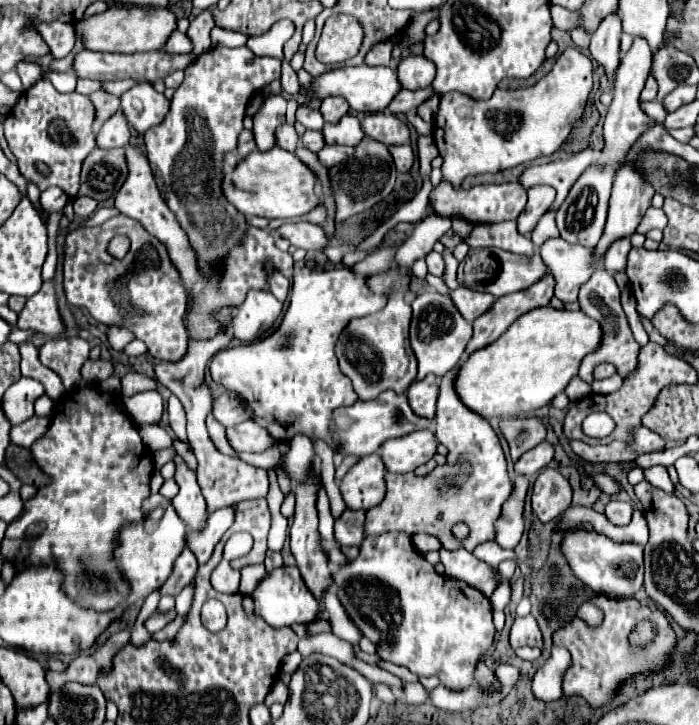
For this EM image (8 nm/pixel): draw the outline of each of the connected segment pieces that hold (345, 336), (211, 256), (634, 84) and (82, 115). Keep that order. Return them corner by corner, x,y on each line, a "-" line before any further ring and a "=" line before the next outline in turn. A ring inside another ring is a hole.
400,269
372,275
368,279
368,285
374,293
388,293
386,307
368,317
350,321
348,329
344,329
344,333
340,335
340,341
336,345
340,369
350,377
360,401
372,401
388,389
392,389
394,393
404,393
416,379
416,357
408,341
412,309
408,303
404,303
404,291
408,289
408,283
410,279
402,279
=
214,47
202,53
198,61
192,63
184,73
186,73
184,83
176,89
168,115
162,119
162,123
154,125
152,129
148,129
148,133
144,133
144,145
148,151
148,159
160,195
176,215
180,227
186,231
188,241
196,253
200,273
208,277
210,283
218,283
220,261
226,257
230,249
242,243
248,231
246,217
232,203
228,203
228,199
222,193
224,155
236,151
238,135
244,129
242,121
244,121
248,99
254,93
264,89
268,83
280,79
282,61
276,57
258,57
248,47
238,47
238,49
=
634,39
634,45
630,51
622,57
620,69
616,71
616,83
614,83
614,99
610,103
606,121
604,121
604,149
600,157
580,175
580,179
572,185
566,201
556,213
556,223
560,229
560,237
568,243
578,243
584,247
596,247
604,223
606,223
606,213
608,213
608,199
610,199
610,189
614,181
614,173
618,171
620,163
624,161
628,149
636,143
640,133
648,129
652,123
650,117
640,109
640,93
644,89
648,71
650,71
650,61
652,61
652,51
644,39
=
48,77
38,79
26,93
22,93
20,101
6,117
4,135
10,151
18,159
18,169
26,181
34,183
40,191
56,185
66,191
68,197
74,197
80,187
82,161
96,147
92,121
94,105
90,99
76,91
58,93
-
34,161
44,161
52,173
48,177
40,175
34,167

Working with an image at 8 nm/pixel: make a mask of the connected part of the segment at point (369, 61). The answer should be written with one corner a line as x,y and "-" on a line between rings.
390,40
377,44
366,54
365,64
370,66
388,66
392,49
393,43

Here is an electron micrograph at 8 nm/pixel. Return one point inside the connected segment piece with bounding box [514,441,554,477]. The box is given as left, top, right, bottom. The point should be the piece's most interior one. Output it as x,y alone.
535,460

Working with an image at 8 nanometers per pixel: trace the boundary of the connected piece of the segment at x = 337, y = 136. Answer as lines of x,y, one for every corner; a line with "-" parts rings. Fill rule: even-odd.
346,113
338,123
324,123
324,139
328,145
352,145
356,147
364,137
364,129
360,125
360,117
358,115
350,115

